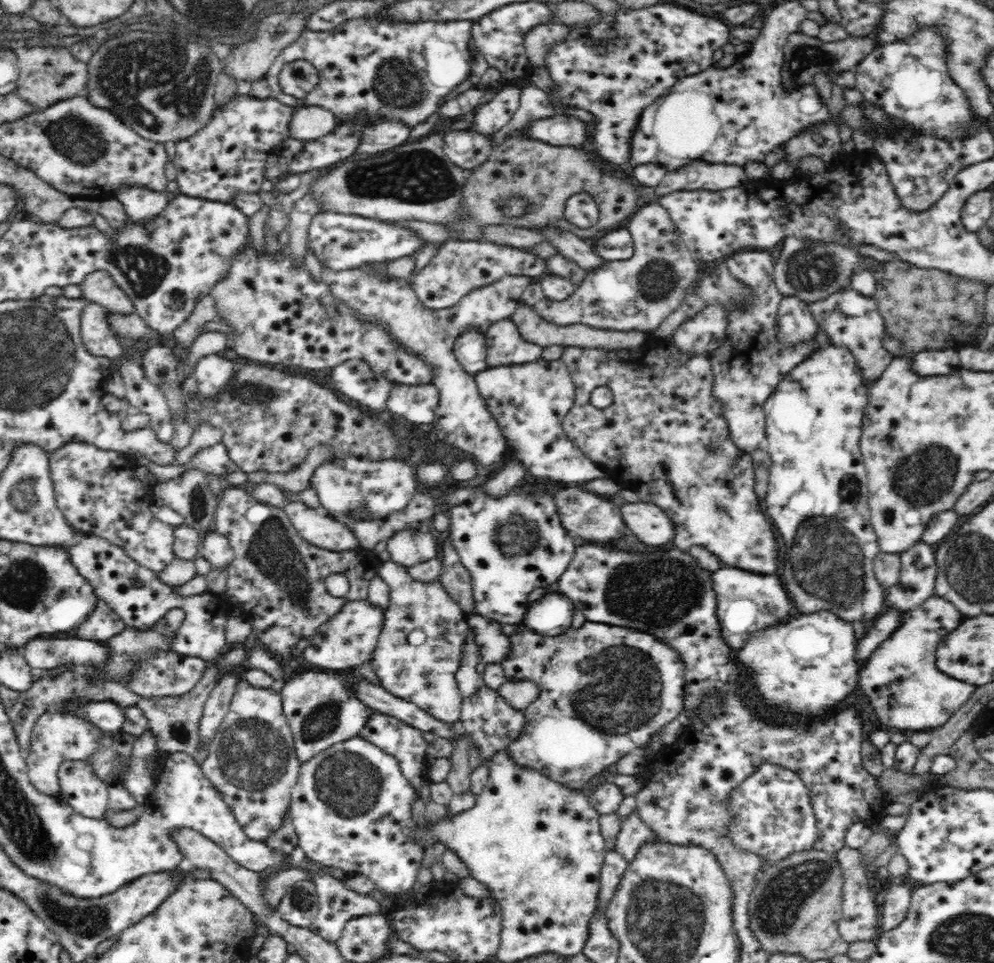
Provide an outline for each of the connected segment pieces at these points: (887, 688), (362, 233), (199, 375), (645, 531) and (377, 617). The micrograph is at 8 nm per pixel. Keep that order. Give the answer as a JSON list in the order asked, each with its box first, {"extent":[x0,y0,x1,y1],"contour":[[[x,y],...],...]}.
[{"extent":[859,595,976,732],"contour":[[[933,595],[905,612],[903,624],[867,658],[859,670],[859,684],[866,692],[882,724],[901,732],[941,727],[972,696],[976,687],[969,681],[948,676],[937,667],[936,649],[965,620],[944,597]]]},{"extent":[307,212,423,271],"contour":[[[320,212],[310,220],[307,246],[323,267],[330,271],[349,271],[362,264],[396,260],[415,252],[423,239],[394,223],[355,216],[353,213]]]},{"extent":[192,354,237,400],"contour":[[[210,354],[194,366],[192,380],[197,382],[201,396],[205,396],[207,400],[214,400],[234,378],[237,366],[234,360],[227,360],[222,354]]]},{"extent":[620,500,676,546],"contour":[[[641,500],[637,503],[625,503],[620,507],[620,512],[630,532],[637,536],[638,542],[642,540],[648,546],[671,545],[676,529],[672,519],[661,507]]]},{"extent":[302,600,384,671],"contour":[[[368,600],[348,602],[340,612],[334,613],[315,630],[302,652],[302,658],[310,664],[316,664],[316,667],[335,671],[359,667],[365,660],[372,658],[384,622],[384,610],[371,606]]]}]

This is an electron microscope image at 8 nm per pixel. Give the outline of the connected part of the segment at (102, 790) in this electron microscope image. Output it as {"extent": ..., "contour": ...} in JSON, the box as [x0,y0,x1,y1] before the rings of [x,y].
{"extent":[57,760,109,818],"contour":[[[63,760],[57,775],[65,804],[84,816],[102,818],[109,803],[107,783],[103,783],[86,762]]]}

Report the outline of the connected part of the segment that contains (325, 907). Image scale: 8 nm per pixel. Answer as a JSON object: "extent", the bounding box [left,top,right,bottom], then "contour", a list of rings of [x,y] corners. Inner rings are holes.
{"extent":[300,858,380,943],"contour":[[[308,858],[304,859],[300,865],[300,868],[309,873],[318,891],[318,914],[314,917],[309,929],[312,932],[318,933],[327,941],[337,943],[347,920],[350,920],[351,917],[380,913],[380,902],[370,897],[369,894],[364,895],[350,890],[347,881],[335,878],[332,874],[322,870],[320,865],[320,863],[315,863]]]}

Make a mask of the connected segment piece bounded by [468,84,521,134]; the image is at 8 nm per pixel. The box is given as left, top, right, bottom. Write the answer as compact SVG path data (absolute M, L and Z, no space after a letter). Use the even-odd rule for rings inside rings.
M505 84L494 99L483 106L472 120L472 126L478 132L496 134L502 126L513 118L520 104L521 90L514 84Z

